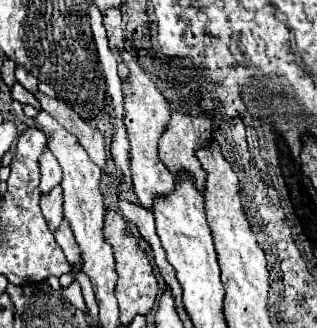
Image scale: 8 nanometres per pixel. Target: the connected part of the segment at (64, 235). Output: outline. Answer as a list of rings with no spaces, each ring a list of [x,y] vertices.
[[[63,218],[63,224],[59,224],[59,228],[57,228],[57,232],[55,232],[55,238],[57,238],[57,244],[61,246],[61,250],[65,252],[65,256],[67,256],[67,260],[73,264],[73,266],[77,266],[79,264],[79,246],[77,246],[77,242],[75,242],[75,236],[73,236],[73,232],[71,232],[71,228],[69,228],[69,224],[67,224],[67,220]]]

